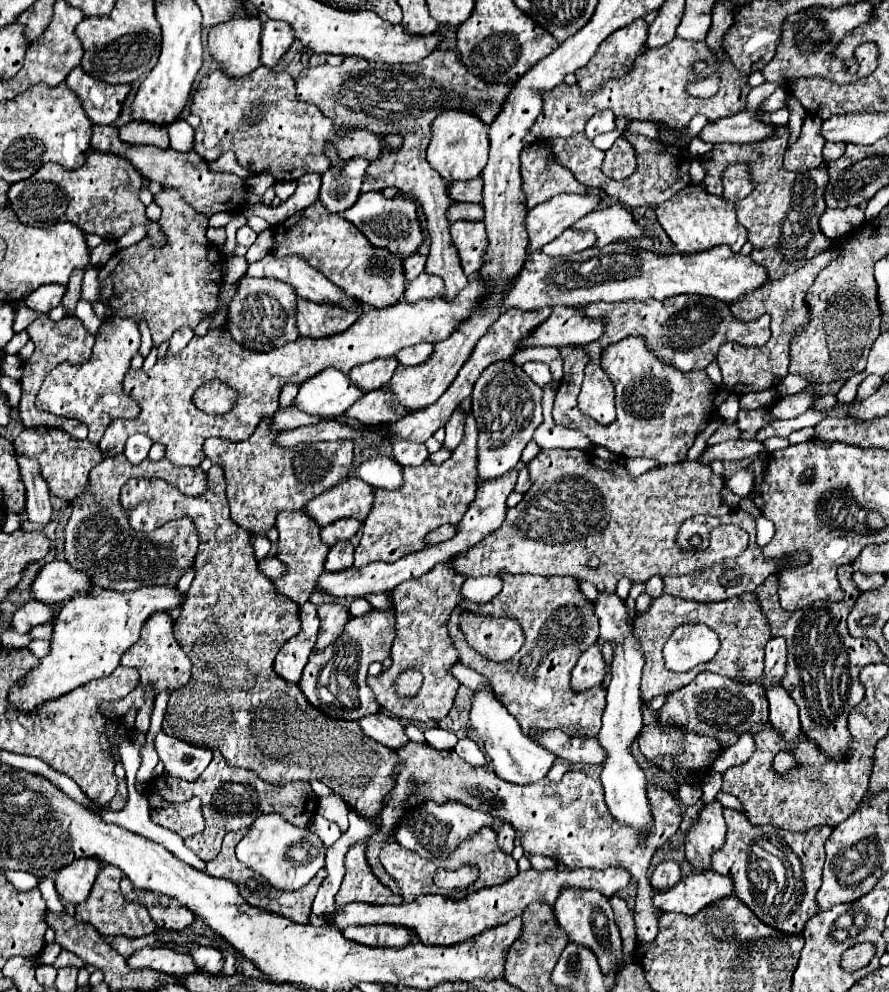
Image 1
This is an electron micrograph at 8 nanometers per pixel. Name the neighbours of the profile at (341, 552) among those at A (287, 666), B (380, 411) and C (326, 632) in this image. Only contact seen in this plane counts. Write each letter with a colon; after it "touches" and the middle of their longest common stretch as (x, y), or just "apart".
A: apart
B: apart
C: apart

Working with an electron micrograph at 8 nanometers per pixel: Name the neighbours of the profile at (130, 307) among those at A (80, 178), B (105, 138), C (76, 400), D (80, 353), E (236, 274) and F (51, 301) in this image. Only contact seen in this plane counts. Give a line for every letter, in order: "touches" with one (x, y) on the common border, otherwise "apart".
A: touches (165, 238)
B: touches (186, 201)
C: touches (125, 317)
D: apart
E: touches (223, 271)
F: apart

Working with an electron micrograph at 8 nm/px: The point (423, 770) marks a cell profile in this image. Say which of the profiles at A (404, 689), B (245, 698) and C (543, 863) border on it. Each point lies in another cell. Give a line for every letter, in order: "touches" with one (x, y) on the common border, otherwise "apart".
A: apart
B: touches (392, 783)
C: touches (548, 857)

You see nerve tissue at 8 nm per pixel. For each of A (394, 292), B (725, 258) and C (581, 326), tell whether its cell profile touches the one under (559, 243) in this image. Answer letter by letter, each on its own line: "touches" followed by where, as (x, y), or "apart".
A: apart
B: touches (565, 255)
C: apart

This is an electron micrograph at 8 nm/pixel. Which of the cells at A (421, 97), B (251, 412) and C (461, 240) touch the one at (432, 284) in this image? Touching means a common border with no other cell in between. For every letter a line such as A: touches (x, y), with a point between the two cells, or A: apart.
A: touches (438, 277)
B: touches (420, 300)
C: apart

